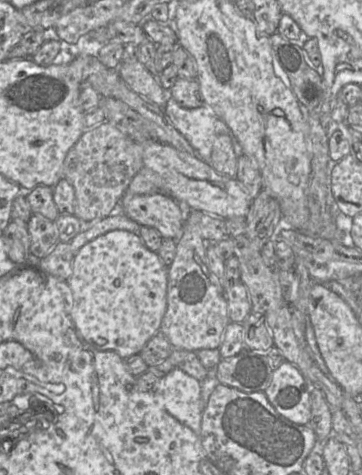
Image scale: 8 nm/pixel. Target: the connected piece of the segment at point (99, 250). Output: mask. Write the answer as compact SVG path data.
M113 230L96 237L80 248L75 254L72 263L72 275L67 281L72 294L72 321L76 333L86 344L98 351L115 353L120 358L128 358L134 354L140 354L146 343L158 332L166 311L167 297L167 270L157 253L150 251L142 242L138 233L131 233L125 230Z

